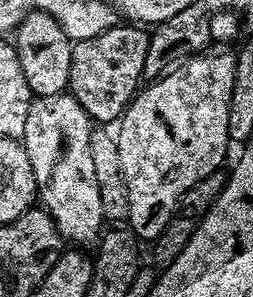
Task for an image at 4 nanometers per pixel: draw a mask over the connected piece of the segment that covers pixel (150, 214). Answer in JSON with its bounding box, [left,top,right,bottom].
[115,47,237,240]

